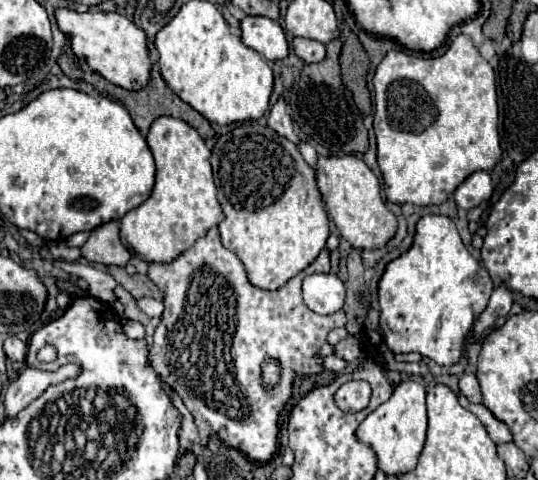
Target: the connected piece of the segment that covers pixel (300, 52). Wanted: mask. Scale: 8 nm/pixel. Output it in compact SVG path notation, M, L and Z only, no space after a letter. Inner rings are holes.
M294 38L292 40L292 50L296 56L300 56L304 62L322 62L326 56L326 46L322 42L314 42L308 38Z

